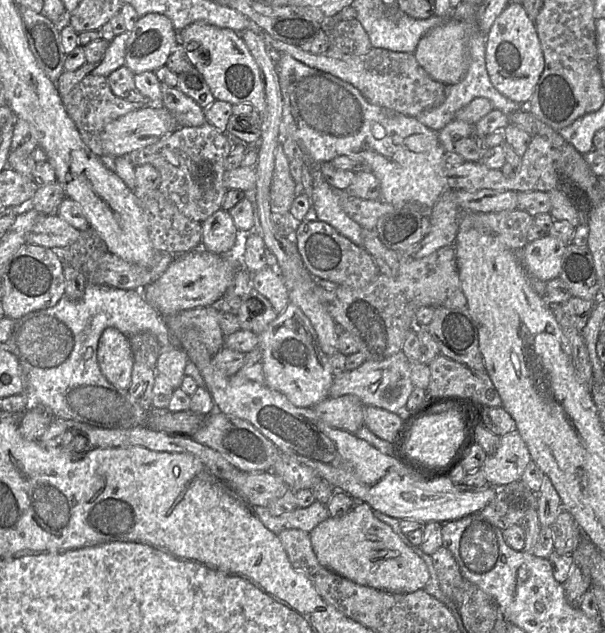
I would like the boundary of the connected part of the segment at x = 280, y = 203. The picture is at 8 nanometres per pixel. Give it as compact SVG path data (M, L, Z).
M278 133L278 137L280 142L278 143L275 151L275 164L274 170L272 175L271 187L270 187L270 207L273 213L283 213L289 211L290 206L295 198L295 182L292 179L289 171L289 160L287 159L286 155L284 154L283 142L280 139L280 133Z

